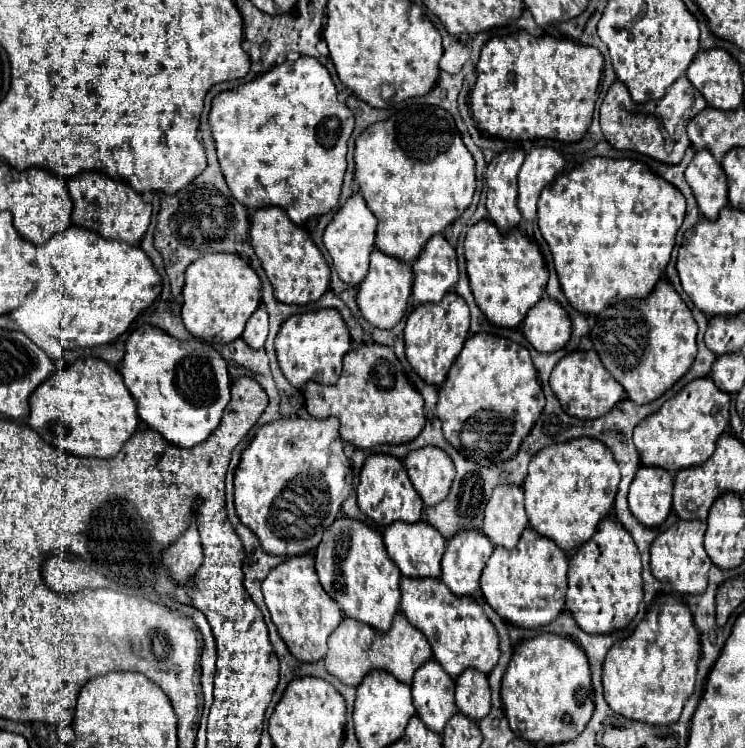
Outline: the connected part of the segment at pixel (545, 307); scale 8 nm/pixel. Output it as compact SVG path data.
M543 297L529 309L523 321L523 335L541 353L557 351L571 337L569 315L555 299Z

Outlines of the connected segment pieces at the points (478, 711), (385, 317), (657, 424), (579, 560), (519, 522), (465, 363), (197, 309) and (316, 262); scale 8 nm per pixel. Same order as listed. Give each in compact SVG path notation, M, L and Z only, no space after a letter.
M469 667L455 679L455 683L457 709L465 713L469 719L481 721L481 717L485 717L491 709L491 691L487 675Z
M373 249L369 273L359 283L359 291L357 291L357 305L359 305L361 315L371 325L375 325L379 329L391 329L407 311L407 299L411 295L411 283L413 283L413 271L411 271L409 263L395 259L395 257L389 257L385 253L381 253L379 249Z
M699 377L691 383L687 383L679 393L675 393L669 401L663 403L663 407L653 413L651 417L645 417L633 431L633 443L641 455L641 463L643 465L653 465L653 467L661 467L661 469L669 469L669 471L677 471L683 467L695 467L701 465L705 459L711 457L711 453L715 451L715 441L717 437L725 431L727 423L729 423L729 393L717 389L713 385L711 377Z
M599 521L595 535L569 559L567 609L583 631L605 635L623 629L633 621L641 597L641 557L637 545L633 545L633 535L619 521Z
M509 483L493 489L493 495L485 505L485 521L481 531L495 545L513 549L525 527L527 515L523 505L523 489Z
M477 333L465 341L445 383L439 387L437 417L443 423L445 439L461 455L479 465L495 465L517 453L543 407L545 395L529 351L511 339Z
M209 253L185 271L181 319L185 329L207 343L229 343L241 337L247 319L261 303L261 279L253 267L233 253Z
M263 207L257 209L251 217L251 247L255 249L255 255L259 257L271 285L275 291L275 297L281 303L293 303L293 305L305 305L317 301L329 287L329 265L321 251L315 247L309 233L289 221L285 217L283 209L277 207Z

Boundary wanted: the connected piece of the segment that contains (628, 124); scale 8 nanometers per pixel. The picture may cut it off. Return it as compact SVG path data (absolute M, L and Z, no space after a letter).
M685 75L679 77L667 89L667 95L663 99L649 103L635 103L629 95L629 89L621 81L615 81L609 87L601 105L601 131L607 143L615 149L639 151L661 163L675 165L683 159L685 149L691 145L685 133L687 121L693 119L697 113L701 113L705 107L707 107L705 97L691 85L691 81Z

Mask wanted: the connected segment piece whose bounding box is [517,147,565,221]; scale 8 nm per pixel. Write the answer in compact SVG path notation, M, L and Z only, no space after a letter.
M531 147L519 173L519 211L525 221L537 217L537 201L543 187L565 169L565 159L551 147Z

